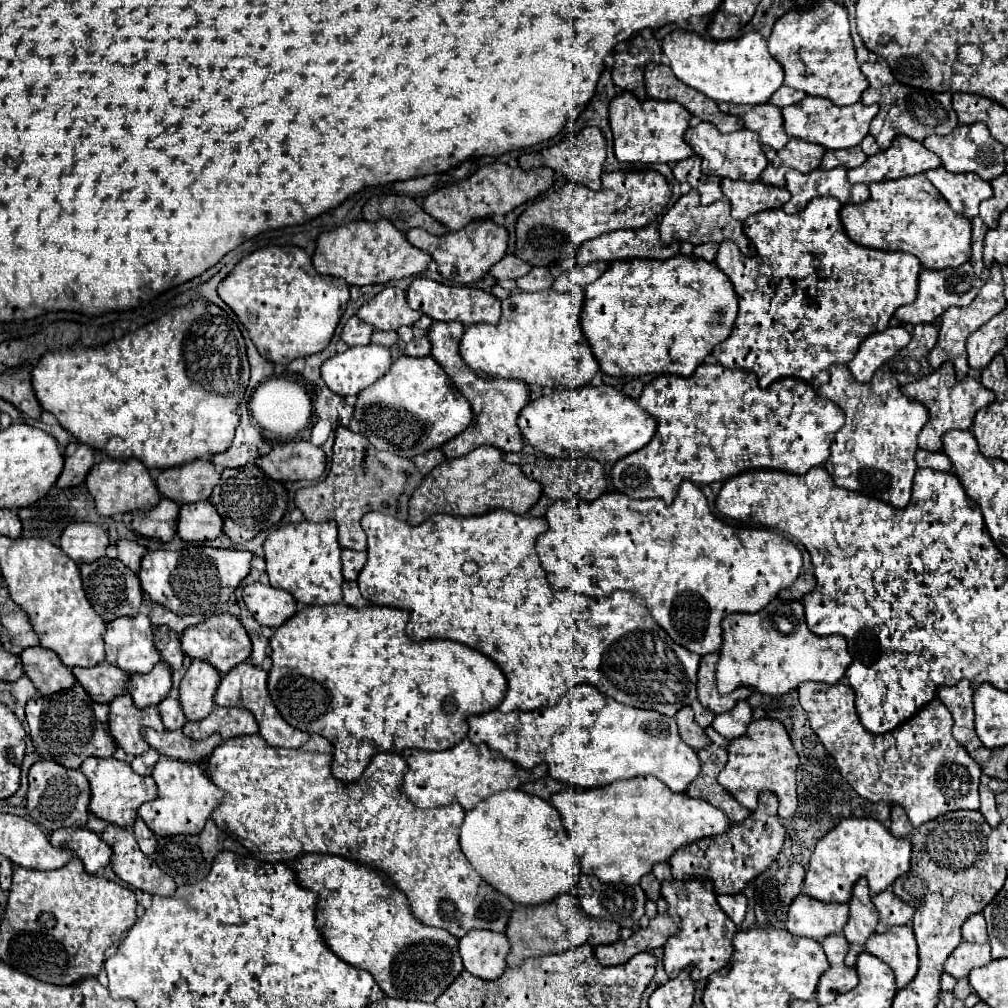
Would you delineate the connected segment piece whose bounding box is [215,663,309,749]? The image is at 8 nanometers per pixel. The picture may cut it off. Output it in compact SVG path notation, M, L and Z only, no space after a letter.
M241 663L237 667L233 667L227 675L221 677L221 683L219 683L219 689L215 693L215 703L221 705L221 707L243 707L247 711L251 711L259 723L259 731L261 731L261 737L271 745L271 747L301 747L303 743L309 741L309 733L303 733L295 727L291 727L283 717L281 713L275 709L271 697L269 697L269 691L267 691L267 671L263 671L261 667L255 667L251 663Z

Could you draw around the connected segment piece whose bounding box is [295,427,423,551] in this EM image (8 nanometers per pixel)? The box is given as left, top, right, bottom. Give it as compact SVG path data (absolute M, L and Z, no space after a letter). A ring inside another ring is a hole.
M337 427L335 433L337 435L329 475L317 485L299 489L295 495L295 505L303 511L307 521L337 521L341 547L365 551L367 535L361 529L361 517L369 511L383 511L385 515L407 521L407 503L411 493L423 481L423 475L417 471L411 459L393 455L389 451L377 451L363 435L353 433L347 427Z

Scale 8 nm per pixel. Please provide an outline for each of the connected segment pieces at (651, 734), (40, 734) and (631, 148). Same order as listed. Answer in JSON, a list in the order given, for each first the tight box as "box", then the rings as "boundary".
[{"box":[467,685,699,791],"boundary":[[[575,685],[549,709],[501,713],[499,709],[467,719],[469,739],[501,751],[511,763],[531,769],[539,763],[549,767],[549,777],[567,783],[569,789],[605,787],[613,781],[653,775],[671,791],[685,791],[699,775],[697,753],[677,733],[673,717],[621,705],[601,695],[593,685]]]},{"box":[25,683,117,769],"boundary":[[[75,683],[67,691],[53,693],[49,697],[31,697],[25,705],[25,719],[31,729],[35,751],[41,759],[51,759],[67,769],[77,769],[87,757],[111,757],[117,749],[109,725],[109,705],[93,701],[87,691]]]},{"box":[609,93,693,163],"boundary":[[[619,93],[609,105],[609,123],[615,139],[615,157],[623,163],[677,163],[693,155],[685,143],[691,113],[679,103],[669,101],[639,101],[633,93]]]}]

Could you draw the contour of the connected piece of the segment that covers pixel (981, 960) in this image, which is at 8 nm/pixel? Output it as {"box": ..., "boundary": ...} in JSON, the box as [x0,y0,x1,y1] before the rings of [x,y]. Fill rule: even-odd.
{"box":[944,941,991,979],"boundary":[[[961,941],[959,947],[947,958],[944,963],[944,971],[953,975],[955,979],[967,977],[971,969],[983,967],[991,963],[991,953],[989,953],[989,943],[985,945],[975,945]]]}

